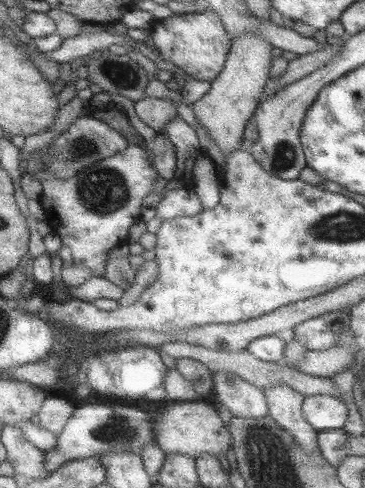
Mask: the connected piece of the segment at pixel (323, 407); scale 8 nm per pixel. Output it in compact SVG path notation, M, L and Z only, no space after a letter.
M326 395L305 396L301 404L303 417L316 431L342 427L347 412L344 401Z

